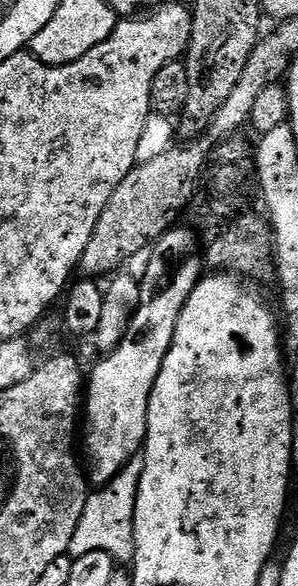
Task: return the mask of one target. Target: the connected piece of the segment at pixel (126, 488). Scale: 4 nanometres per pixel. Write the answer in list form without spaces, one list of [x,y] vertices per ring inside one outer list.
[[[136,458],[131,460],[126,466],[119,471],[119,475],[106,485],[96,494],[88,495],[87,505],[85,506],[85,514],[81,518],[81,522],[77,526],[77,534],[71,543],[70,555],[78,558],[89,554],[90,552],[108,552],[109,555],[115,557],[116,561],[130,561],[135,550],[135,503],[137,502],[137,494],[139,493],[139,483],[141,482],[141,474],[143,473],[143,461]]]

